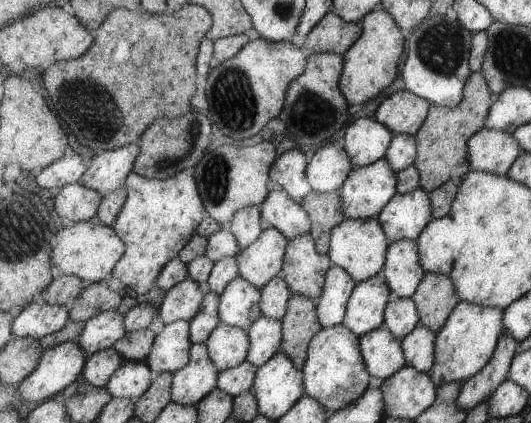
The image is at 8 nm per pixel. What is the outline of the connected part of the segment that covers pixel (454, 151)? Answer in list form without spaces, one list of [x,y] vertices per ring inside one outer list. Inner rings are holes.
[[[479,71],[472,73],[467,81],[463,100],[458,107],[431,105],[426,122],[415,134],[418,140],[418,158],[414,165],[419,169],[423,189],[431,192],[451,180],[462,181],[469,174],[472,169],[468,152],[469,140],[486,127],[486,120],[495,99],[486,76]]]

